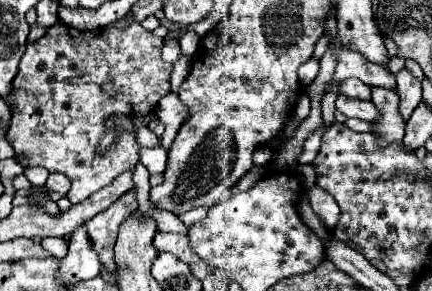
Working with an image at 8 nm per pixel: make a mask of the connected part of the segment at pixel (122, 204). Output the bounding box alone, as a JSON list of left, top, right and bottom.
[87,188,137,268]

